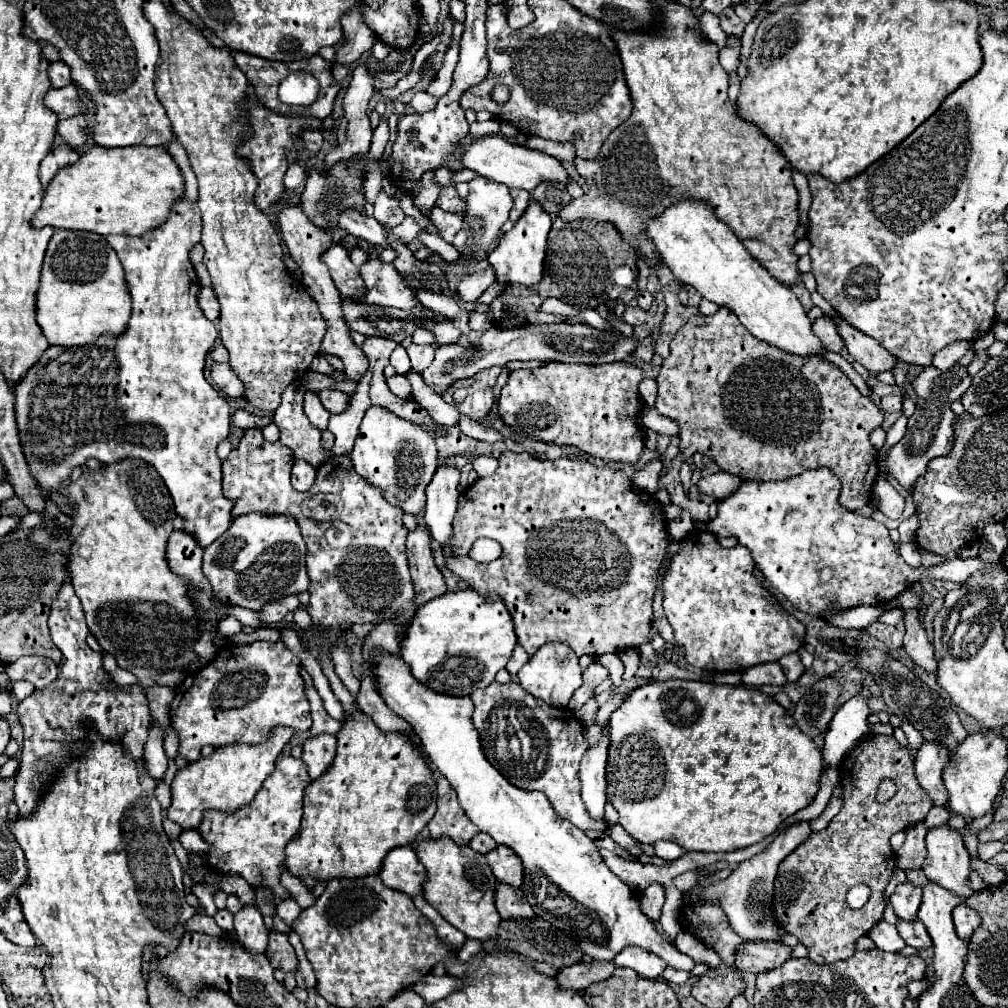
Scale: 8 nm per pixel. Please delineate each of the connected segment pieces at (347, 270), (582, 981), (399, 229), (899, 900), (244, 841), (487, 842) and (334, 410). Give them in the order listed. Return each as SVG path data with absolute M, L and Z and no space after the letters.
M332 244L324 254L322 260L330 268L330 274L334 278L336 288L344 298L362 298L362 292L366 292L364 280L358 274L358 268L352 264L350 252L342 244Z
M590 960L590 962L580 962L580 964L574 964L570 968L564 970L564 976L558 976L558 980L562 978L562 986L564 988L574 988L574 990L586 990L590 984L594 982L600 982L600 980L606 980L612 972L614 972L614 962L600 962L600 960Z
M406 216L404 222L394 228L394 234L396 234L404 244L408 244L408 242L412 242L412 240L420 234L420 230L422 230L422 228L416 224L416 220L410 218L410 216Z
M908 880L900 886L896 886L894 896L890 898L890 904L892 904L896 916L902 920L912 920L920 908L920 902L922 902L922 888L910 884Z
M280 756L274 772L266 778L266 784L262 784L258 796L254 796L246 808L238 808L234 816L226 816L226 812L206 812L198 832L210 844L210 850L206 852L208 868L220 874L238 874L252 888L268 888L274 904L292 898L292 894L280 884L280 866L284 866L286 844L300 828L302 790L308 784L310 774L306 764L292 756Z
M476 834L476 836L472 838L472 842L470 842L470 848L472 848L474 852L486 854L486 852L498 848L498 844L496 844L494 838L490 838L490 836L486 836L486 834Z
M324 389L318 392L320 402L330 414L338 414L346 410L346 404L350 404L350 395L334 389Z

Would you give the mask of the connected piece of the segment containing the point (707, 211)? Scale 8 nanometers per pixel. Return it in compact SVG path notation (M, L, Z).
M690 198L680 200L662 216L648 220L646 232L676 278L694 286L706 300L730 308L752 336L802 358L822 356L826 352L822 342L814 336L810 318L796 294L770 276L768 270L760 268L748 250L742 248L734 232L718 218L714 220L710 206Z

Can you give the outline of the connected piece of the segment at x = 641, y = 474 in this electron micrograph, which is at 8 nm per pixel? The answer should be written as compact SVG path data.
M652 460L648 466L644 466L642 470L634 472L632 482L634 482L634 486L654 494L654 492L658 492L658 476L660 476L662 470L664 470L662 460Z

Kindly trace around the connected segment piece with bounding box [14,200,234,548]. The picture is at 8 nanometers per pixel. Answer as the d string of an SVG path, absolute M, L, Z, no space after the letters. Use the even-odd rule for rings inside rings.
M184 200L176 204L184 204L184 212L172 212L162 226L138 238L106 238L122 262L124 280L132 298L132 316L126 330L116 338L102 334L96 342L78 348L50 346L46 356L14 388L16 422L30 472L44 492L60 490L60 482L70 478L72 468L86 464L88 458L98 458L102 464L112 464L128 456L142 458L164 478L176 514L184 518L182 530L192 534L200 548L206 548L232 524L234 502L224 496L222 460L216 454L218 444L230 432L230 404L204 378L204 360L218 338L218 330L198 306L196 294L200 282L188 258L190 248L200 242L200 208Z

